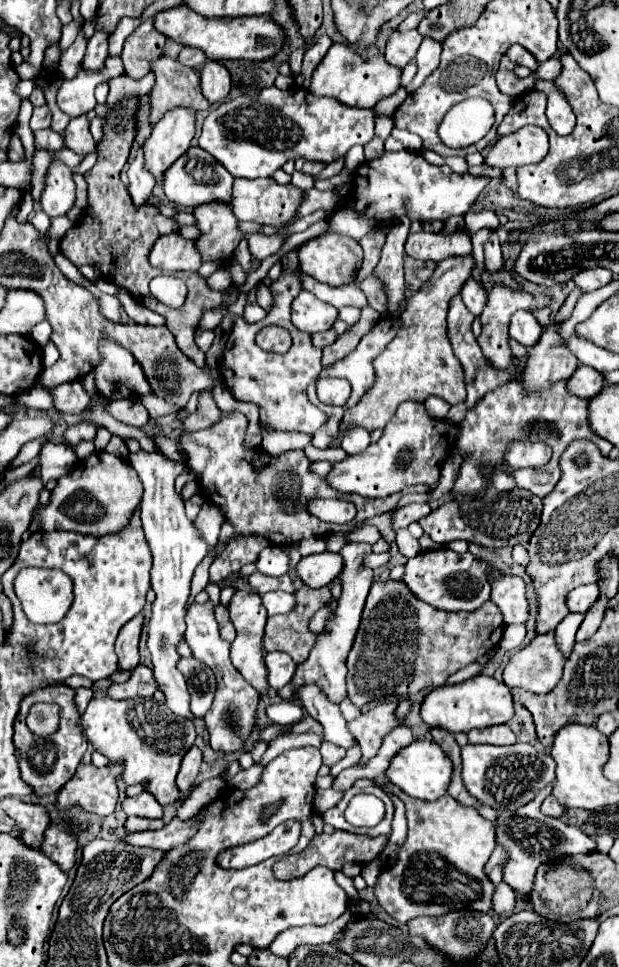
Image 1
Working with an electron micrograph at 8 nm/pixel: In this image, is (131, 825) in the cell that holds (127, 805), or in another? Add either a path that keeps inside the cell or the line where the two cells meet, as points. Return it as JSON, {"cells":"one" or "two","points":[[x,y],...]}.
{"cells":"two","points":[[128,817],[135,816],[149,819],[162,819]]}

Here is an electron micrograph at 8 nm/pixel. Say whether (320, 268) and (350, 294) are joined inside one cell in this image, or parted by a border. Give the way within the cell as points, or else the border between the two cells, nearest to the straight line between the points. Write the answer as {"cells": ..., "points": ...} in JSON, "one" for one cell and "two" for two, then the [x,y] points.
{"cells":"two","points":[[299,271],[313,276],[320,282],[335,287],[345,286],[355,281]]}

